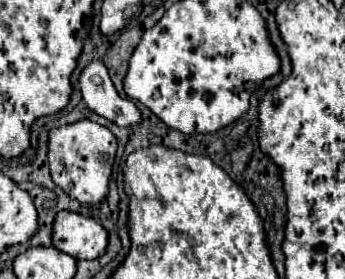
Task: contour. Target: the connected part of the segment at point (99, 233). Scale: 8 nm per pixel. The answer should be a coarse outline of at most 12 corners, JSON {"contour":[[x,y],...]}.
{"contour":[[60,211],[52,243],[76,259],[106,253],[108,231]]}

